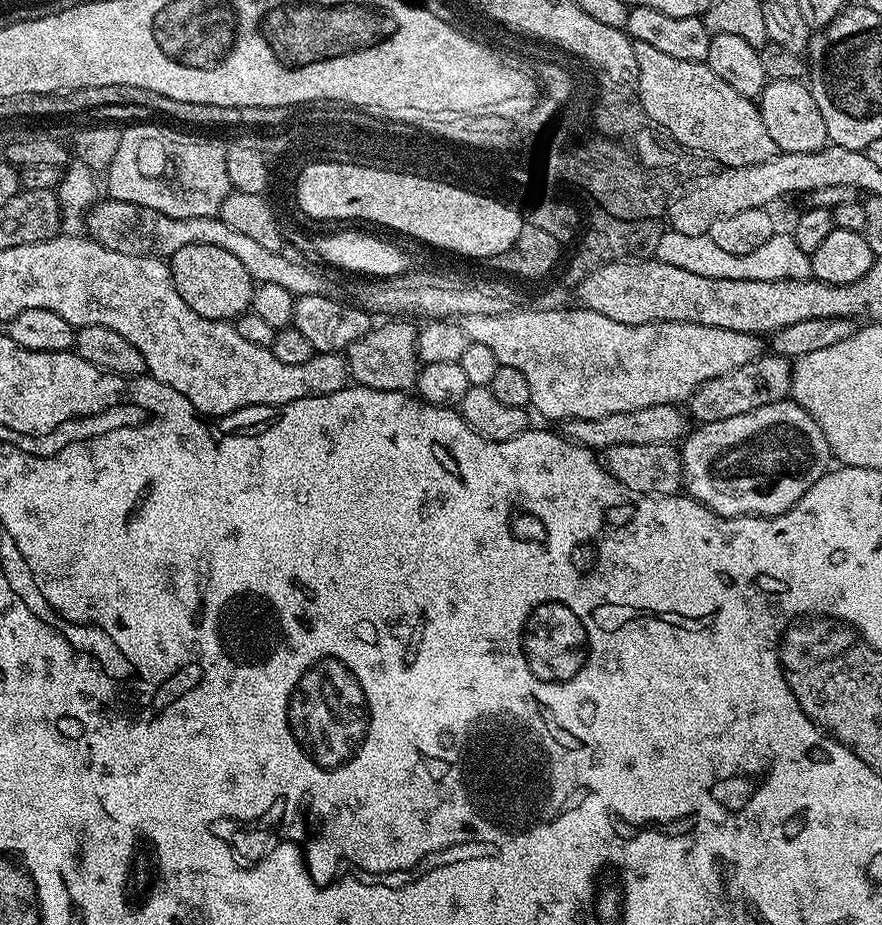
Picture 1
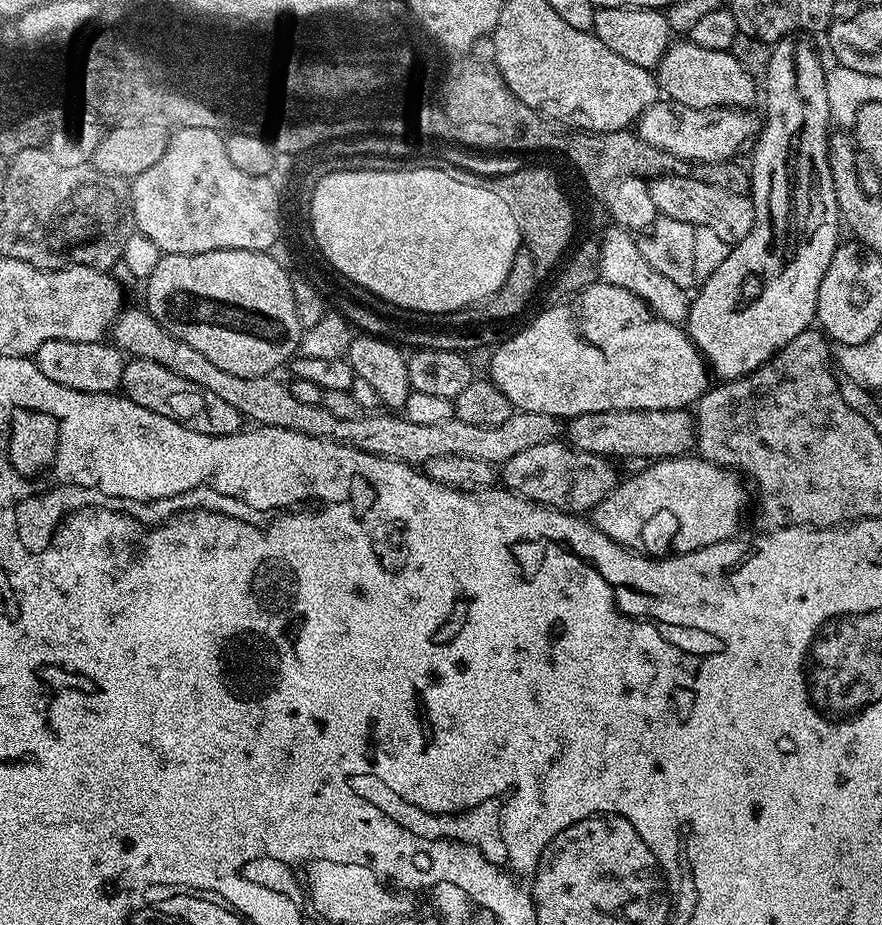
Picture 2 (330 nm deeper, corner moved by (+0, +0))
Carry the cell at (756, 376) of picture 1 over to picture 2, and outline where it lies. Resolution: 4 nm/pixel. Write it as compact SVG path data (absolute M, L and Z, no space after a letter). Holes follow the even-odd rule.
M606 410L578 414L566 424L566 440L586 454L609 458L633 456L640 462L663 460L691 453L696 447L696 421L691 411L674 410ZM568 432L568 436L567 436Z

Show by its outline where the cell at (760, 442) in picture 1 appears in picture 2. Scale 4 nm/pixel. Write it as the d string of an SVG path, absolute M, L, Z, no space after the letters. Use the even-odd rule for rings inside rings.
M685 454L663 460L651 461L641 472L633 474L629 480L621 479L612 493L598 506L592 509L592 525L602 534L609 536L624 548L630 548L641 556L681 556L684 552L693 552L720 540L730 540L737 535L740 519L744 516L744 507L750 504L750 488L742 479L741 473L723 468L698 454Z

